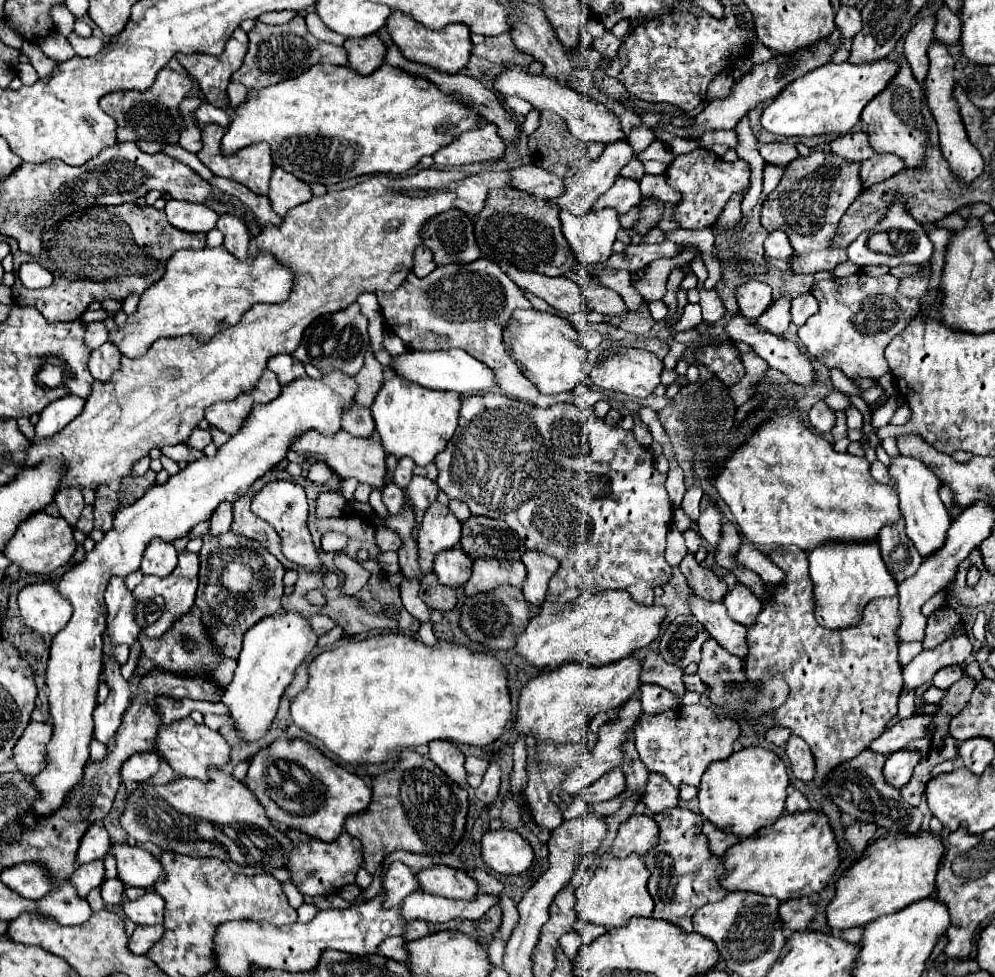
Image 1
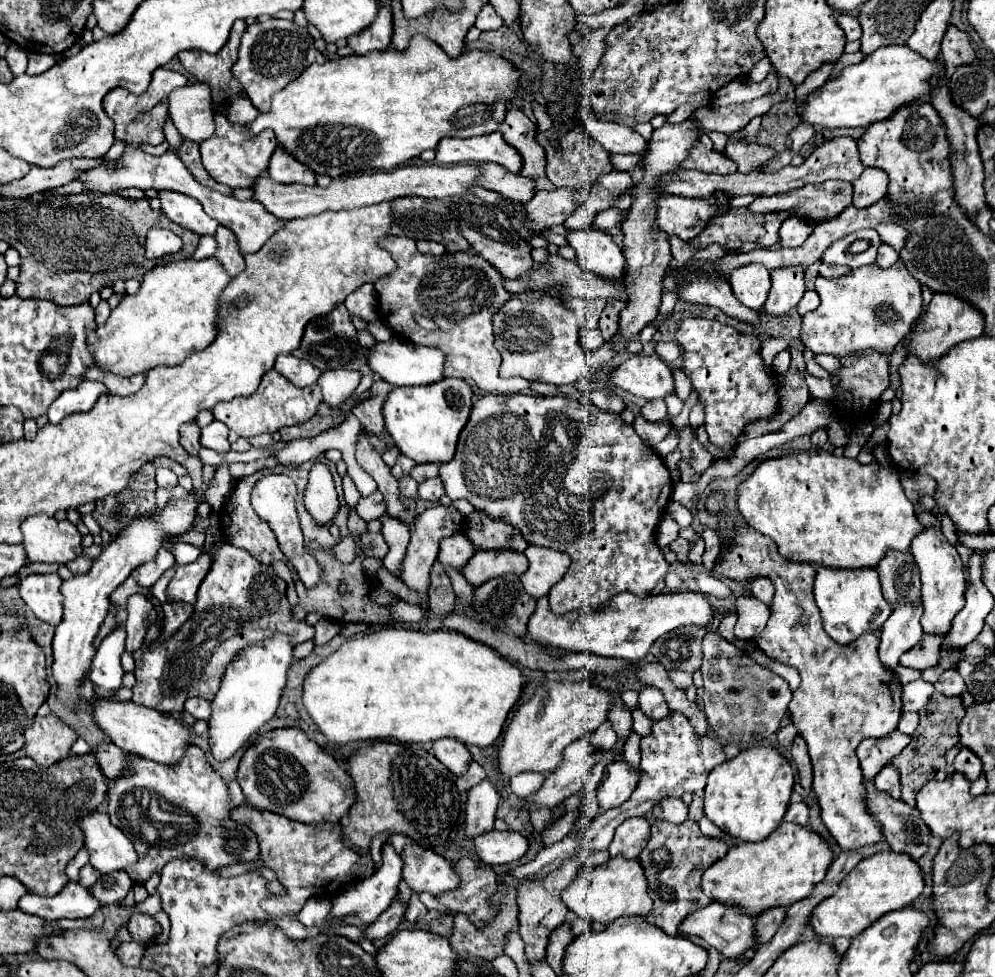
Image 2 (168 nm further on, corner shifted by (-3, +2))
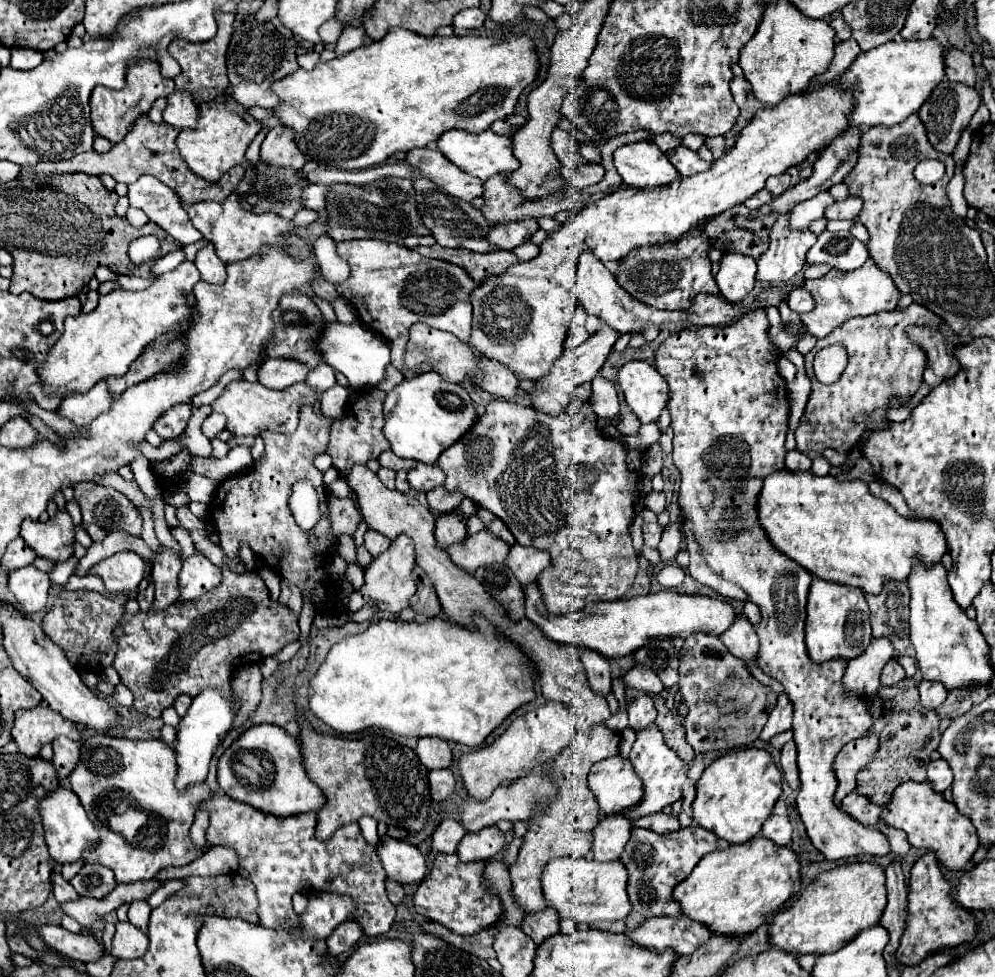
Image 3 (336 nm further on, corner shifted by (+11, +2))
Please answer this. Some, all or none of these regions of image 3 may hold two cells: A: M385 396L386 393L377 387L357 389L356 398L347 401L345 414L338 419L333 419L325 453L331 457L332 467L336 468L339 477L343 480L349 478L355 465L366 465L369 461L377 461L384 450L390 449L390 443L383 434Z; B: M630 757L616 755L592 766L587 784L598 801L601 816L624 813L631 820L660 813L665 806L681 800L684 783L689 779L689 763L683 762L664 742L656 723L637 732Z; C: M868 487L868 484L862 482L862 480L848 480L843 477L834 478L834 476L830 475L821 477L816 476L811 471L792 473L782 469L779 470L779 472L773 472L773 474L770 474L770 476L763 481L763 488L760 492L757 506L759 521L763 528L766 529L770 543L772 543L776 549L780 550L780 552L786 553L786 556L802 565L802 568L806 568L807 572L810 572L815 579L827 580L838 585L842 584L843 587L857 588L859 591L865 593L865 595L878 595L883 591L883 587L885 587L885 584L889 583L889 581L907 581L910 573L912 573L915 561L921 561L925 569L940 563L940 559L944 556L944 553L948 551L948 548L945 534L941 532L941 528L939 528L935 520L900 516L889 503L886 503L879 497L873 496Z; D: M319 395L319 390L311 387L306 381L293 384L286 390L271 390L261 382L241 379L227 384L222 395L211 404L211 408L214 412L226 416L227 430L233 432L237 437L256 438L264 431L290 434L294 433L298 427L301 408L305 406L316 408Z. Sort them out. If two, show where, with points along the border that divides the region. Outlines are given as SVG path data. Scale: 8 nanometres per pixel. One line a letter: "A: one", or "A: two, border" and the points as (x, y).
A: one
B: two, border (629, 758), (631, 766), (644, 787), (641, 801), (624, 812)
C: one
D: one

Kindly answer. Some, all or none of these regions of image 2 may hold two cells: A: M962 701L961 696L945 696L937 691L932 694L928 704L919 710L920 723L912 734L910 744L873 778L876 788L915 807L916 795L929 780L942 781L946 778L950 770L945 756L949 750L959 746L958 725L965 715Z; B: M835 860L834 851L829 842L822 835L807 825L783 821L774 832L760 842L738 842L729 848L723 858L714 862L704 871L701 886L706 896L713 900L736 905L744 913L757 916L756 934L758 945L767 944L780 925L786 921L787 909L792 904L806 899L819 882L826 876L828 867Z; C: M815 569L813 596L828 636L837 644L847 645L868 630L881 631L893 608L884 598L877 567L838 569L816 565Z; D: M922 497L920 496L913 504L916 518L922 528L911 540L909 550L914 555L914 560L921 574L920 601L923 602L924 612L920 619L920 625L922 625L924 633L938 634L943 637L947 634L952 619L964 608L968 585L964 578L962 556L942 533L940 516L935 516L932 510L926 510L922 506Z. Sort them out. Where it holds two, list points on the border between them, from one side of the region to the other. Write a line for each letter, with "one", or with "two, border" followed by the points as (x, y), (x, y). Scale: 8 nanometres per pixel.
A: two, border (891, 763), (899, 770), (901, 798)
B: two, border (787, 908), (780, 905), (768, 907), (756, 915)
C: one
D: one

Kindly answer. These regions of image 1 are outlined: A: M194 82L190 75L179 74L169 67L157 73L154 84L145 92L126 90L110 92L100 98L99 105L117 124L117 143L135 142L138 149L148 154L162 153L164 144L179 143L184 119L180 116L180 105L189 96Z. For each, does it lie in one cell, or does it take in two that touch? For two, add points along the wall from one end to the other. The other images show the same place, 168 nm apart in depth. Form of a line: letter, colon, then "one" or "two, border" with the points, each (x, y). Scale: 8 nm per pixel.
A: one

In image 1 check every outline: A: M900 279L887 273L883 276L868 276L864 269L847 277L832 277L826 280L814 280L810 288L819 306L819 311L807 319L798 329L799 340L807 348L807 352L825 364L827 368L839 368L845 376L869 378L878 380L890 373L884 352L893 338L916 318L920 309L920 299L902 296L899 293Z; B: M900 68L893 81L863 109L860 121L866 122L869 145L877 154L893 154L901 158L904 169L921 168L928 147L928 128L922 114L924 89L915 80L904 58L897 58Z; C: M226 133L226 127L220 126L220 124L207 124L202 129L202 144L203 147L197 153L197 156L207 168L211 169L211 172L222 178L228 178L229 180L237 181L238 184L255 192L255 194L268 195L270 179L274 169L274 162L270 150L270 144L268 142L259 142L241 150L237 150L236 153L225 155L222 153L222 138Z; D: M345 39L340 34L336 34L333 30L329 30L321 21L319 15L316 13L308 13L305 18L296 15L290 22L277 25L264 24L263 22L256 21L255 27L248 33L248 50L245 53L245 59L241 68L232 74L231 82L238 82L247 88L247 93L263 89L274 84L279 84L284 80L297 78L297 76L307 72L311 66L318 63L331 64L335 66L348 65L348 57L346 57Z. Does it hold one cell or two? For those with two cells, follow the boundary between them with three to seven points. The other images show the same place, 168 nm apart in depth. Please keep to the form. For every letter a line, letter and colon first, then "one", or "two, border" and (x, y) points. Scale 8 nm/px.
A: one
B: one
C: one
D: two, border (305, 18), (306, 27), (318, 39), (342, 46)

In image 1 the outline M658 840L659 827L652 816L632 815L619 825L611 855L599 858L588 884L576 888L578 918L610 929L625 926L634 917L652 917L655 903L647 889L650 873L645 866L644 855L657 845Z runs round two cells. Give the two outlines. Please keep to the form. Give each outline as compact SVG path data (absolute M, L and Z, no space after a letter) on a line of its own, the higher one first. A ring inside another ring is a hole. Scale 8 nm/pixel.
M632 815L619 825L611 847L611 856L626 858L629 854L644 857L659 840L659 827L652 816Z
M629 854L626 858L611 855L599 858L588 884L576 888L575 910L578 918L610 929L625 926L634 917L652 917L655 903L647 889L649 876L644 857L637 854Z

